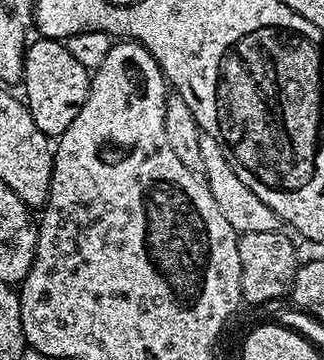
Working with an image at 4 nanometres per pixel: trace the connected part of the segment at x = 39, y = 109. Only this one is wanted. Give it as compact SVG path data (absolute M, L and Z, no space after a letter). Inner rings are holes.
M35 39L26 46L23 54L22 96L27 110L33 115L33 123L52 139L58 139L63 132L77 119L81 107L91 90L92 74L73 55L69 55L63 41Z

